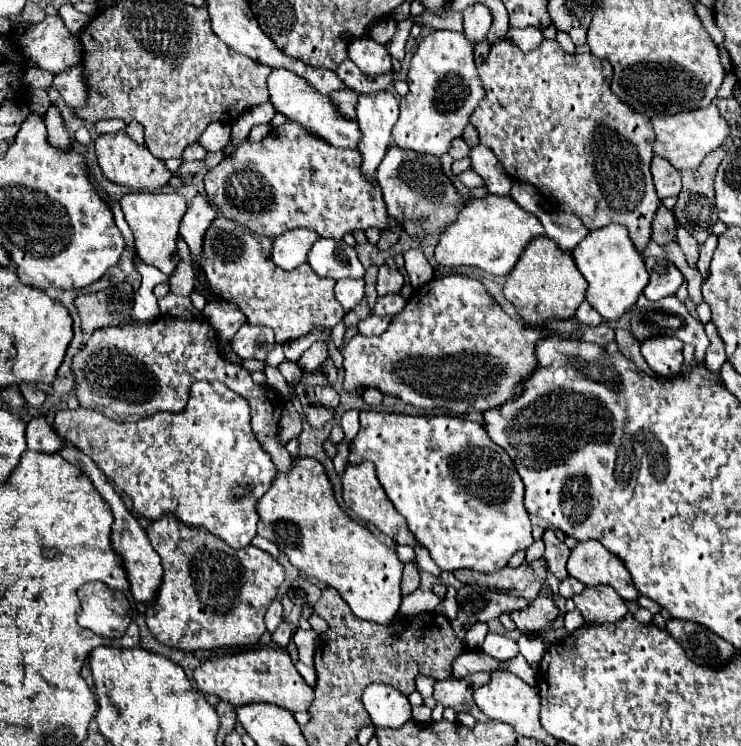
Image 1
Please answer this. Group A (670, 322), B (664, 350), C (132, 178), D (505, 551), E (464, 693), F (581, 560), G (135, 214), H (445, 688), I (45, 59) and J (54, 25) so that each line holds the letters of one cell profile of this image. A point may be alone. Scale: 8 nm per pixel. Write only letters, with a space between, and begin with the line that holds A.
A
B
C
D
E H
F
G
I J

